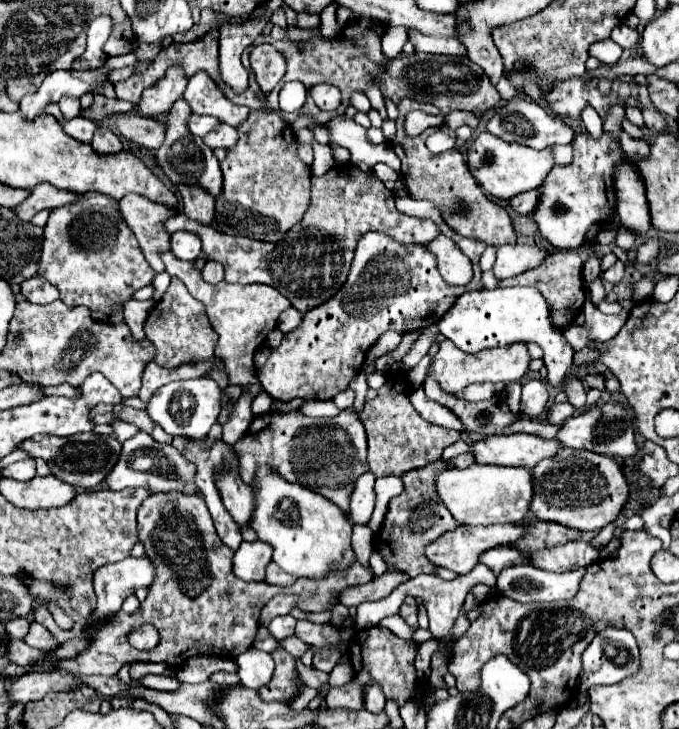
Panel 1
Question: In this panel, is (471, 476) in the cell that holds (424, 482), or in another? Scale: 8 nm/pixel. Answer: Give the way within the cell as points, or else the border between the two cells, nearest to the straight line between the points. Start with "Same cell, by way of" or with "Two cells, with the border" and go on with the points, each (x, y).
Two cells, with the border (447, 468), (445, 471), (437, 474), (434, 481), (435, 492), (438, 499), (450, 511), (451, 516), (459, 525)

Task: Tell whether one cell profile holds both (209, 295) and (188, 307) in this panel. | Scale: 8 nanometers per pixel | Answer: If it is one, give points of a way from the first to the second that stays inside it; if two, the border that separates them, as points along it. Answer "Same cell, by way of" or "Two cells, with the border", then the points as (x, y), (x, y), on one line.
Two cells, with the border (171, 276), (176, 276), (180, 279), (188, 288), (190, 295), (204, 304), (206, 315), (214, 331), (217, 331), (219, 335), (215, 350), (216, 355)

